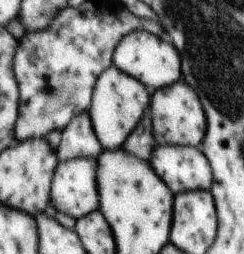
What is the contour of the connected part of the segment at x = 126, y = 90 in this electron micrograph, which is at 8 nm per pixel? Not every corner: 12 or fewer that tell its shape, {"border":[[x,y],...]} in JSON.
{"border":[[114,65],[88,115],[104,150],[122,147],[151,90]]}

